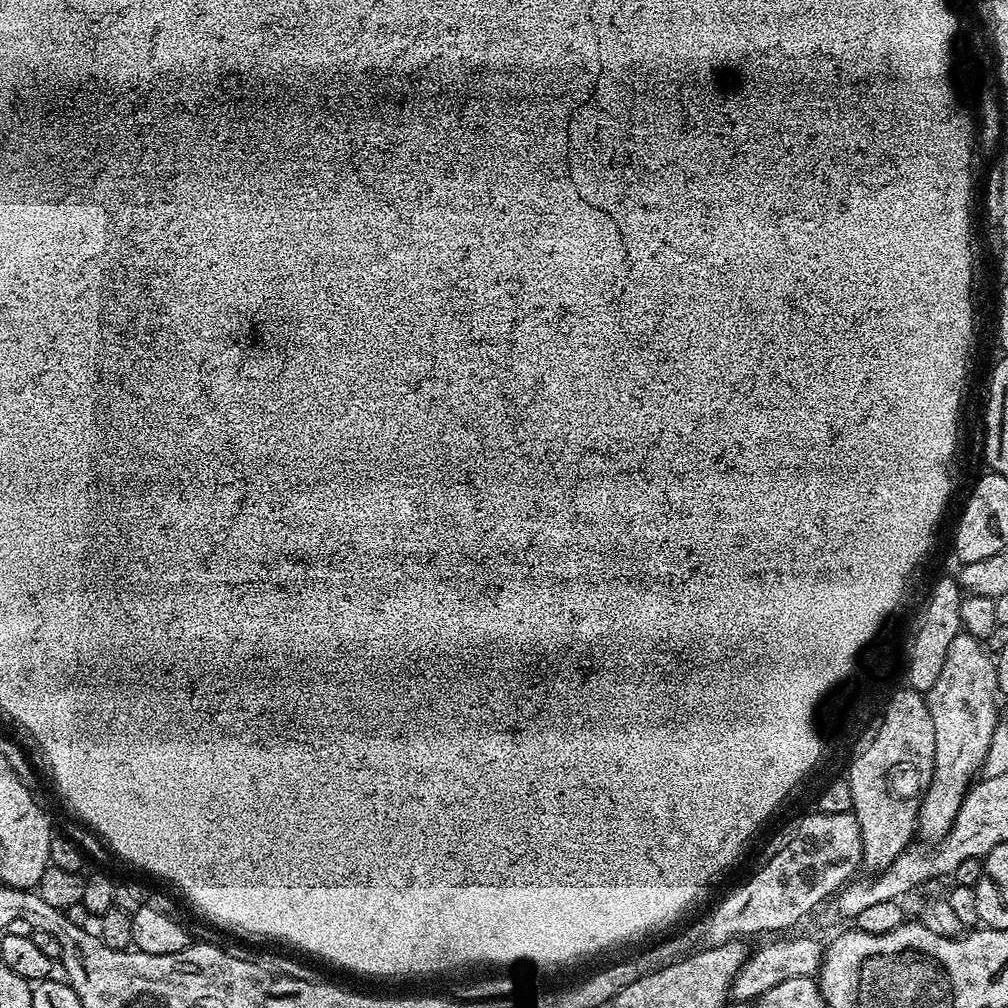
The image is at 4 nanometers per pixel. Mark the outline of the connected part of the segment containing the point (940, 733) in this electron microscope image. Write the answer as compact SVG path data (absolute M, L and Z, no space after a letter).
M962 630L950 642L938 677L932 688L925 693L925 697L935 730L935 768L932 771L931 784L920 802L917 833L923 841L935 844L943 840L946 833L952 829L954 818L961 808L961 802L977 777L982 762L985 761L990 741L1000 719L998 702L1002 699L1002 693L997 682L995 659L987 652L981 641Z

